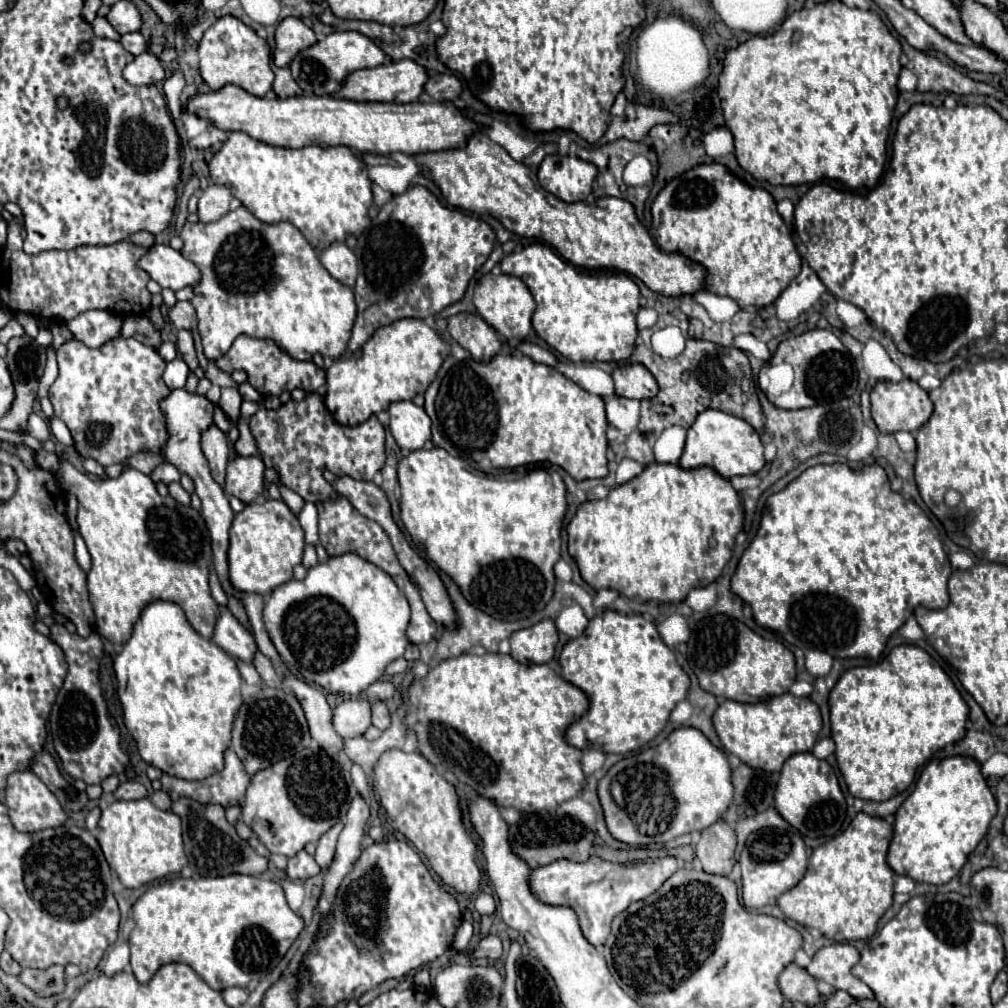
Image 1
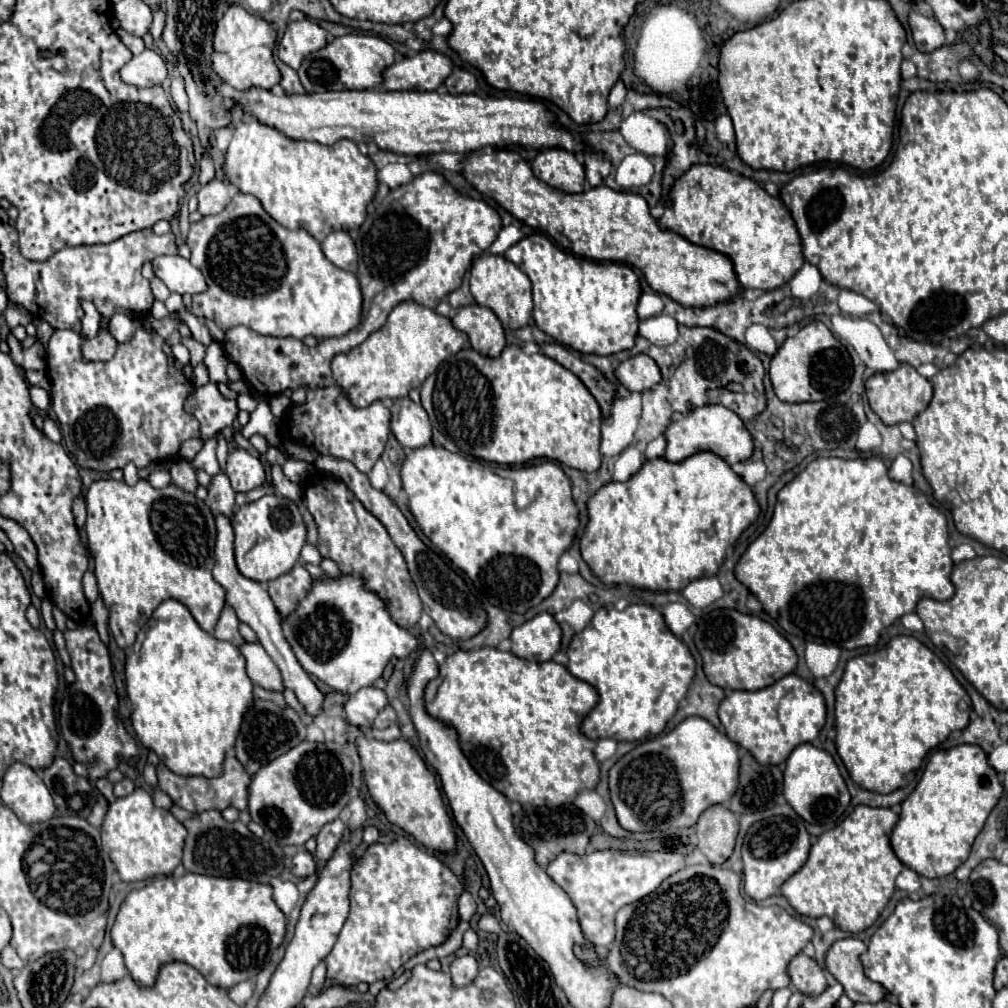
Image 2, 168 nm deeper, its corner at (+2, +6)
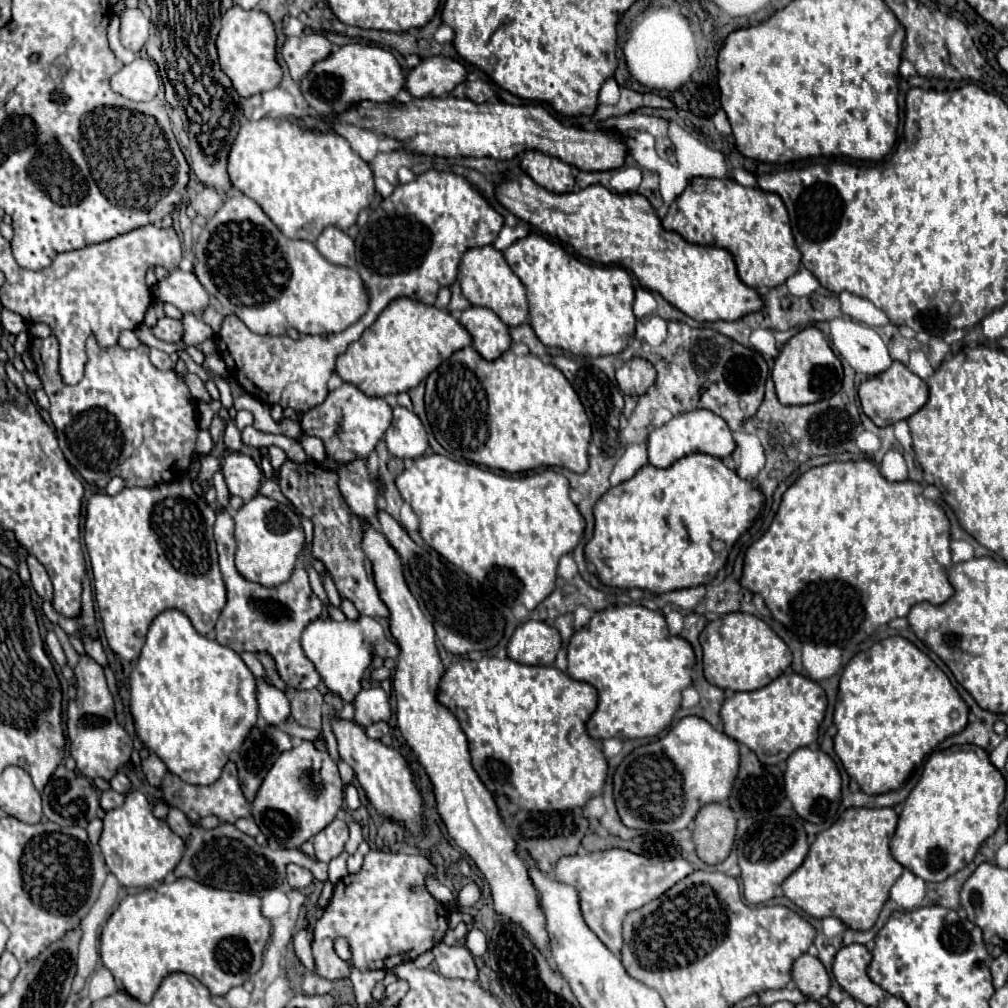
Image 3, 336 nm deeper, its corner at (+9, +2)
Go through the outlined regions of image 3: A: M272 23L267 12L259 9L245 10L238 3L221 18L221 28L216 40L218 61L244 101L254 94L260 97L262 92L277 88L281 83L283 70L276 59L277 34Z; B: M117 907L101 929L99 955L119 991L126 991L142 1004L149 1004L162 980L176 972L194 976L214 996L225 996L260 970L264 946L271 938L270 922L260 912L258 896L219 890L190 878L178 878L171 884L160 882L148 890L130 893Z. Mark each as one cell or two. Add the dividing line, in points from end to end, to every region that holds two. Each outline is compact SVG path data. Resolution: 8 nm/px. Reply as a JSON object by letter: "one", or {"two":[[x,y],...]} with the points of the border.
{"A":"one","B":"one"}

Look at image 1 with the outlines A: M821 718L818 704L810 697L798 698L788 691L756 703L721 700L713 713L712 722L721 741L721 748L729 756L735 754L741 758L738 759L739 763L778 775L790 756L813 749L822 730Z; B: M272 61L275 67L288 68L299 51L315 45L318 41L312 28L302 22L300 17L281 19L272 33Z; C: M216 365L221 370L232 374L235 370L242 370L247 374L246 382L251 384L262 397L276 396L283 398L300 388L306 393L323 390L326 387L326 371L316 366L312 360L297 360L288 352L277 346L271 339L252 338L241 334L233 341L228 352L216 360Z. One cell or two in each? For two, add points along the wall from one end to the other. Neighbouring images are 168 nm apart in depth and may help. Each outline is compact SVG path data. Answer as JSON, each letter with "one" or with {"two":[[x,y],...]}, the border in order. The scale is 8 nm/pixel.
{"A":"one","B":"one","C":"one"}

